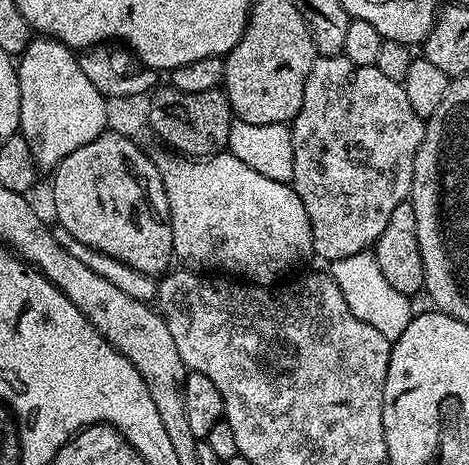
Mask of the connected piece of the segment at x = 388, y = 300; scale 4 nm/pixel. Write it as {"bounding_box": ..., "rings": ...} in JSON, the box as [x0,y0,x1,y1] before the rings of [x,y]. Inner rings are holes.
{"bounding_box":[330,250,414,340],"rings":[[[363,250],[354,256],[346,256],[342,260],[331,263],[330,273],[333,280],[338,284],[346,304],[350,304],[350,312],[358,320],[378,328],[382,336],[394,340],[406,332],[406,324],[414,317],[412,310],[413,299],[407,294],[397,292],[382,276],[382,268],[378,268],[378,260],[375,253]]]}

